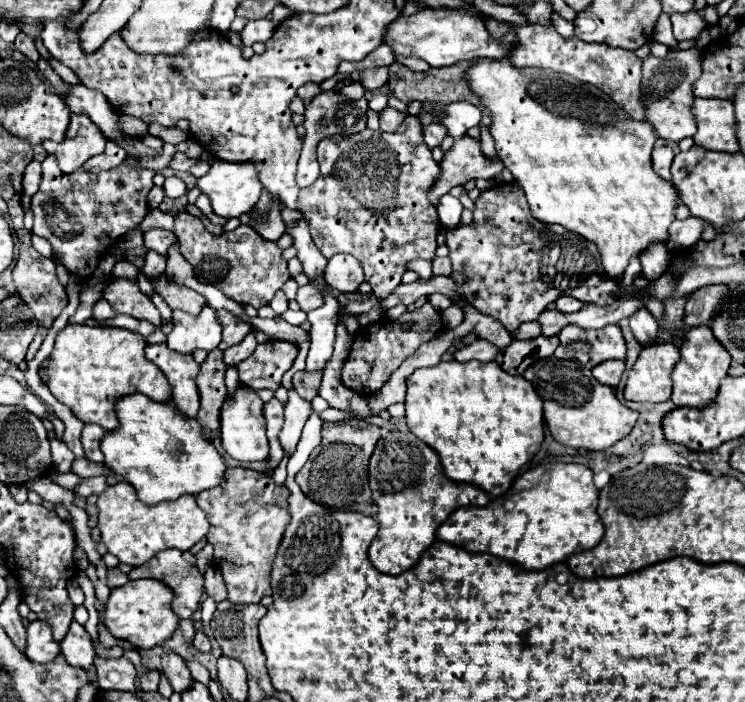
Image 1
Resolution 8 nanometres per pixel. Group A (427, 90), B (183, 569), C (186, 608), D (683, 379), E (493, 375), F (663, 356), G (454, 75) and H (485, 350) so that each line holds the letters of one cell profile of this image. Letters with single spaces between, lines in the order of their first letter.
A G
B C
D
E
F
H

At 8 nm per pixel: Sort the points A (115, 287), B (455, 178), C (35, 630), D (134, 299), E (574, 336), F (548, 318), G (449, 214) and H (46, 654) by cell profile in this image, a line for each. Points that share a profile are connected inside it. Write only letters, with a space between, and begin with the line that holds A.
A D
B
C H
E
F
G

